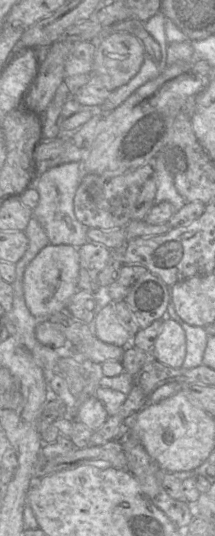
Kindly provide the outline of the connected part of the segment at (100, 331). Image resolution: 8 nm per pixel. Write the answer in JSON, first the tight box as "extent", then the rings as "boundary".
{"extent":[92,303,135,350],"boundary":[[[114,303],[102,307],[92,326],[94,335],[103,342],[123,347],[124,350],[134,347],[132,340],[135,335],[131,335],[119,322]]]}

